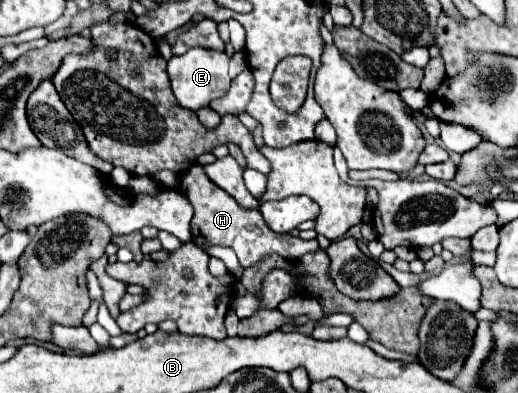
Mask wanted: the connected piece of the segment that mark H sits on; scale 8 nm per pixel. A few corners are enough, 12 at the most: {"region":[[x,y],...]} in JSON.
{"region":[[193,165],[181,187],[195,209],[193,241],[231,247],[243,267],[261,257],[297,261],[319,251],[271,231],[259,209]]}

